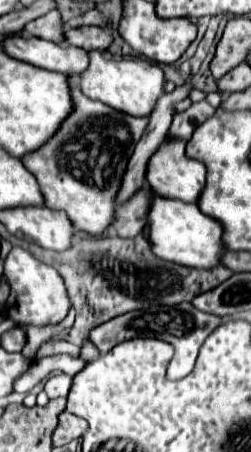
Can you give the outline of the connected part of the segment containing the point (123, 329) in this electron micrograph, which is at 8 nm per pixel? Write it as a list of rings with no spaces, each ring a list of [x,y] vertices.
[[[180,303],[174,307],[148,307],[148,309],[140,309],[140,311],[130,311],[124,313],[120,317],[114,317],[98,327],[94,327],[88,333],[88,341],[94,343],[94,347],[104,355],[108,353],[112,347],[116,347],[122,341],[128,339],[136,339],[136,337],[150,337],[150,339],[162,339],[170,345],[174,345],[174,359],[172,359],[172,371],[168,371],[170,379],[182,379],[186,377],[192,369],[194,369],[194,361],[198,357],[198,349],[204,343],[204,339],[222,323],[222,317],[214,317],[210,313],[202,313],[198,309],[194,309],[192,303]]]

